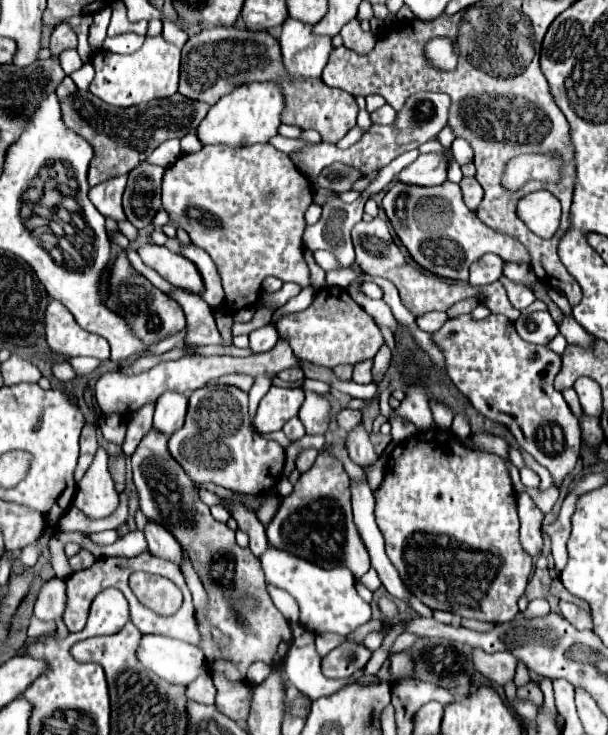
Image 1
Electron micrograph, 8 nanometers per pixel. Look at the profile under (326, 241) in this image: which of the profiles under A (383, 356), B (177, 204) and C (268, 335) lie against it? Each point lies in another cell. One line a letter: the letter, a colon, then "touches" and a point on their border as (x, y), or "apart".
A: apart
B: touches (302, 237)
C: apart

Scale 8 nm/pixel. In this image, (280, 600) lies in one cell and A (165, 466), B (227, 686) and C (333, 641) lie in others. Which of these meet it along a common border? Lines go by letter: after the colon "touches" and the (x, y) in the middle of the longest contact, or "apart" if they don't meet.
A: touches (275, 605)
B: apart
C: apart

